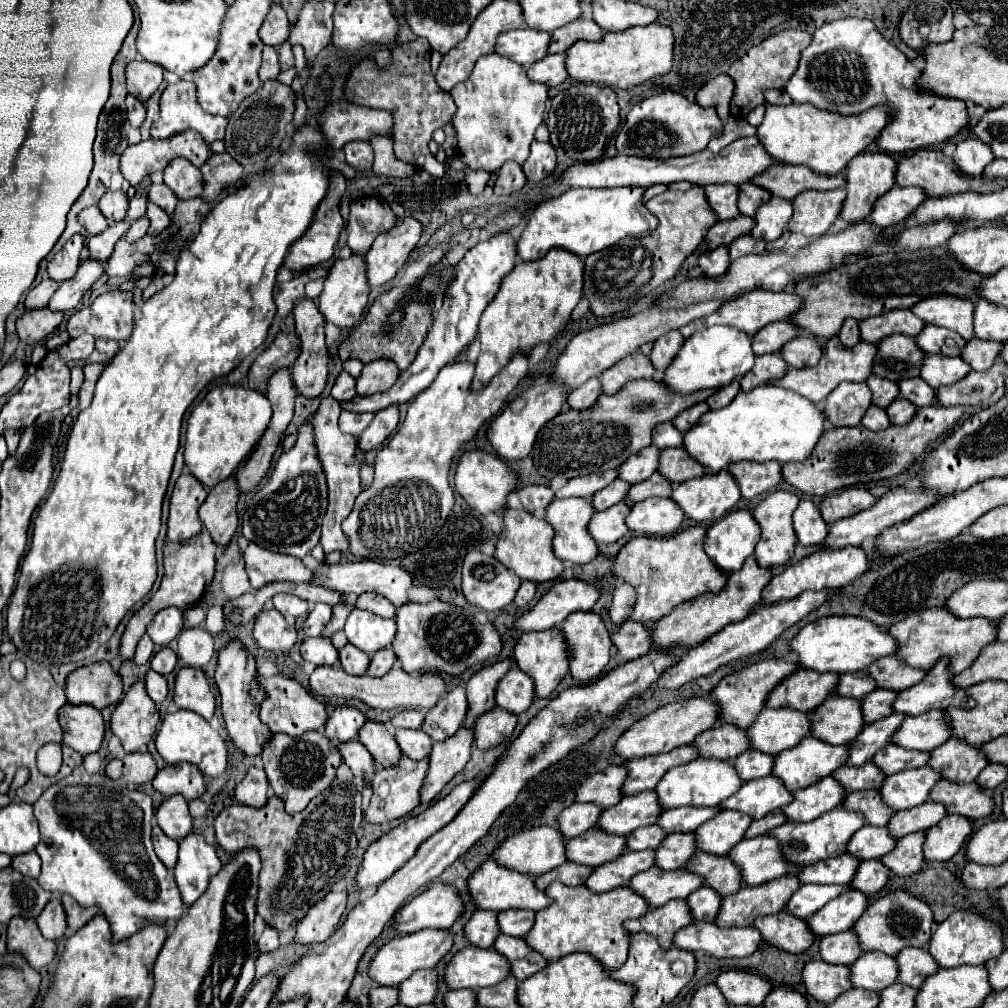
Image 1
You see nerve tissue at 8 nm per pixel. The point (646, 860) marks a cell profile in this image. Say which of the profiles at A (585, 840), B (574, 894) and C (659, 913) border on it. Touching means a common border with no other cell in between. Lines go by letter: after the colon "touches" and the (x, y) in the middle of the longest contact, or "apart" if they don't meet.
A: touches (610, 860)
B: touches (603, 891)
C: apart

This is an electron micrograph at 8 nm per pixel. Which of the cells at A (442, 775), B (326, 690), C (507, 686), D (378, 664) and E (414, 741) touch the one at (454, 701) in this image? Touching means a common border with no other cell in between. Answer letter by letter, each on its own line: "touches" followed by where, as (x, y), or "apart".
A: touches (450, 736)
B: touches (439, 699)
C: apart
D: apart
E: touches (427, 734)

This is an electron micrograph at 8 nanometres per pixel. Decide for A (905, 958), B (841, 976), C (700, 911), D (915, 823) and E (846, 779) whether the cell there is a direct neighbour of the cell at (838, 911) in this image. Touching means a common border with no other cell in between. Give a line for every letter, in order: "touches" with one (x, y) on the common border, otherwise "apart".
A: apart
B: apart
C: apart
D: apart
E: apart

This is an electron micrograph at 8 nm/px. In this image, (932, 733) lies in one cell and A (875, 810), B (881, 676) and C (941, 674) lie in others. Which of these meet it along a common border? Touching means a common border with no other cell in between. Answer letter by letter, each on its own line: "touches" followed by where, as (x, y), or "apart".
A: apart
B: apart
C: touches (924, 712)

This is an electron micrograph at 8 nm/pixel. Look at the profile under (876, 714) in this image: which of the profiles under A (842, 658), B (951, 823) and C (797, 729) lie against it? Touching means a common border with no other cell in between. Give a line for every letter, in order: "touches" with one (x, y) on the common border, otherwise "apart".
A: apart
B: apart
C: apart

